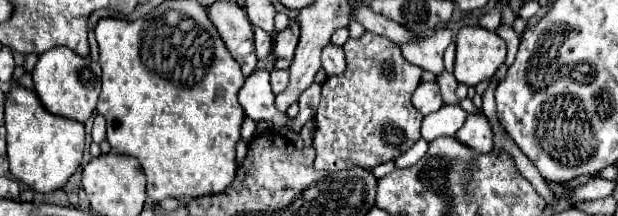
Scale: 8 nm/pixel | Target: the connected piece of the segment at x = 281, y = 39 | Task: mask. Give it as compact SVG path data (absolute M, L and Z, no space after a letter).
M291 24L291 28L285 28L283 32L279 32L277 40L275 40L277 58L291 60L291 56L295 54L295 48L297 48L297 40L299 40L299 26L297 24Z

